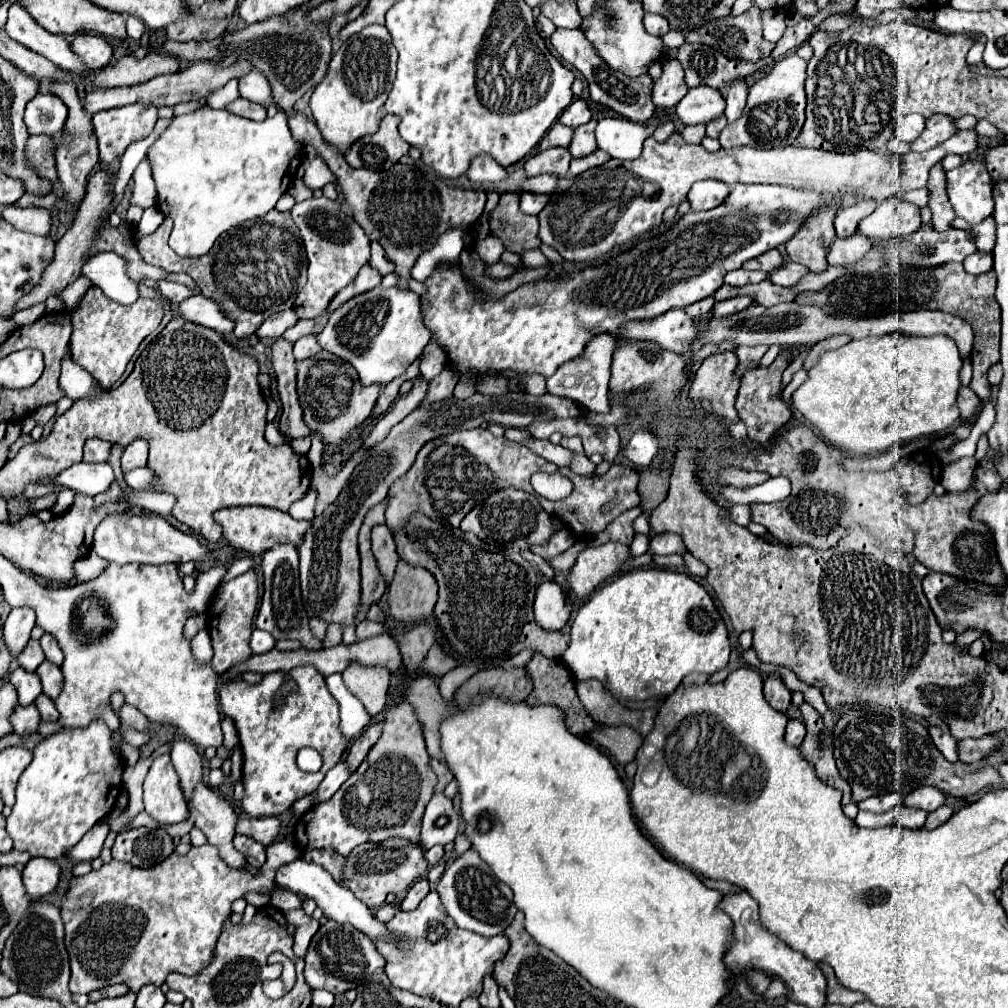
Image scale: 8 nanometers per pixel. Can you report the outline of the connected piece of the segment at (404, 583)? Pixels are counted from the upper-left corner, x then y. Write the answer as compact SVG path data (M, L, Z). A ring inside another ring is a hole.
M399 560L395 578L389 584L389 610L391 618L395 622L405 622L405 624L417 624L421 620L431 618L433 608L437 602L437 582L433 580L433 574L427 572L425 568L415 568Z

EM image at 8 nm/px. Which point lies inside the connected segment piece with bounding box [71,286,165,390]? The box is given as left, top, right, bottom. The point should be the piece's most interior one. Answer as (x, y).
(106, 334)

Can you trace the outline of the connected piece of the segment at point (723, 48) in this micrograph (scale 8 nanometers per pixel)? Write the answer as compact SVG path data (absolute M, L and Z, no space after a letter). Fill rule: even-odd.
M757 6L749 8L745 14L741 16L725 16L719 20L711 20L699 28L687 30L683 32L687 42L699 42L699 44L709 44L711 48L717 48L721 54L725 56L733 56L733 58L743 58L749 62L755 62L759 58L765 58L771 54L771 50L775 48L773 42L767 42L761 34L761 10Z

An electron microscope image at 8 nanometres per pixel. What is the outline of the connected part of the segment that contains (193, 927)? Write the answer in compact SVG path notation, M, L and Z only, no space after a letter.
M293 838L273 842L267 846L267 862L257 874L247 870L227 866L217 848L213 846L193 846L185 856L173 852L167 860L153 868L135 868L127 862L111 860L103 864L97 872L91 870L81 878L69 880L69 890L61 902L61 918L65 922L65 946L71 960L71 982L69 990L73 994L89 994L91 990L101 990L109 984L125 984L129 990L137 992L145 984L161 986L171 972L181 972L185 976L197 976L207 964L211 964L215 954L215 944L221 934L223 922L231 916L231 902L243 898L245 892L269 892L275 884L275 870L303 856L303 850Z

